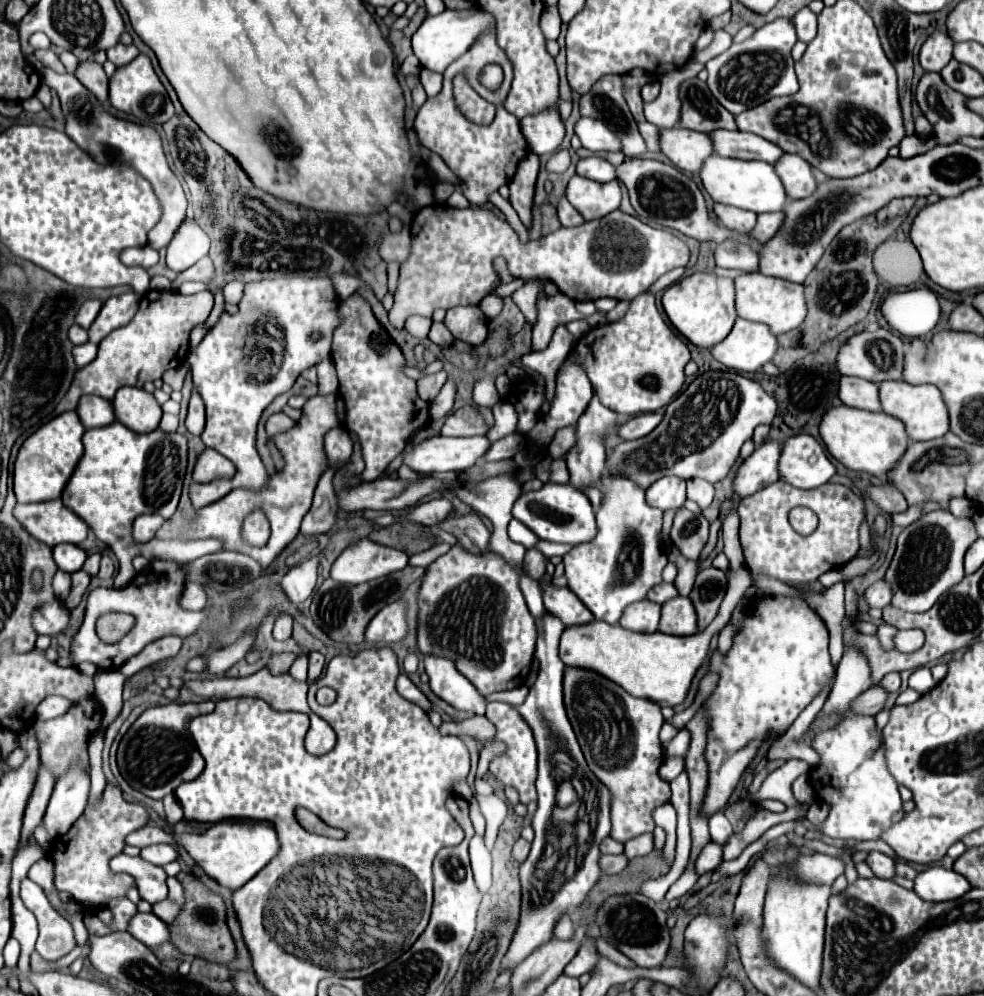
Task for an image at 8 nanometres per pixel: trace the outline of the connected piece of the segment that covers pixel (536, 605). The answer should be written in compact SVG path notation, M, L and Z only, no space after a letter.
M524 574L524 578L520 580L522 584L522 592L524 592L524 598L526 598L526 604L528 604L528 610L534 618L542 618L546 616L546 608L544 608L544 602L542 602L542 590L540 590L540 584L530 578L528 574Z

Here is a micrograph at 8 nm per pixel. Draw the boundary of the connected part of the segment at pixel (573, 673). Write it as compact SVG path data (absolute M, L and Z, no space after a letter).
M566 666L564 670L564 706L576 732L590 770L612 790L612 832L618 842L654 830L652 810L670 800L670 786L658 776L662 764L660 728L664 716L652 700L634 698L622 686L606 676Z

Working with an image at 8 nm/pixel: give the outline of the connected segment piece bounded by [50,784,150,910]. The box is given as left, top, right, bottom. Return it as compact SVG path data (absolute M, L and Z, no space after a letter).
M106 784L104 798L96 808L88 808L71 829L55 839L52 848L54 884L58 890L68 892L78 904L90 904L100 910L114 898L126 898L126 892L136 887L134 879L125 873L114 874L109 870L109 860L120 854L126 846L126 836L150 824L150 814L144 806L126 802L120 788Z

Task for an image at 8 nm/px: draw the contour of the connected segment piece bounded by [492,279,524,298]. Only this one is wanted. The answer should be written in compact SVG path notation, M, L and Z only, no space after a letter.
M515 279L513 282L506 285L498 285L492 291L492 294L496 294L501 298L505 298L507 296L511 296L517 289L521 288L524 285L524 281L522 279Z

